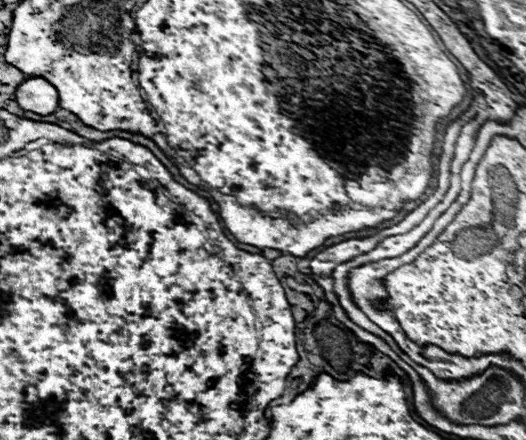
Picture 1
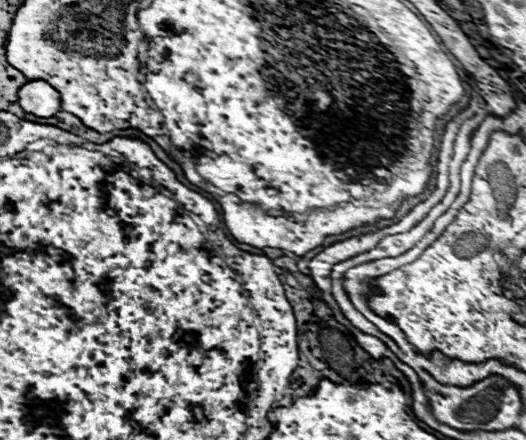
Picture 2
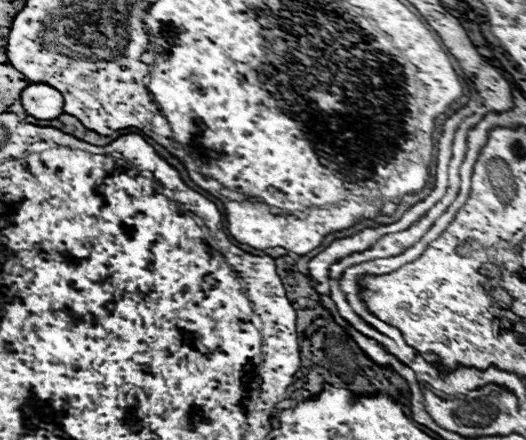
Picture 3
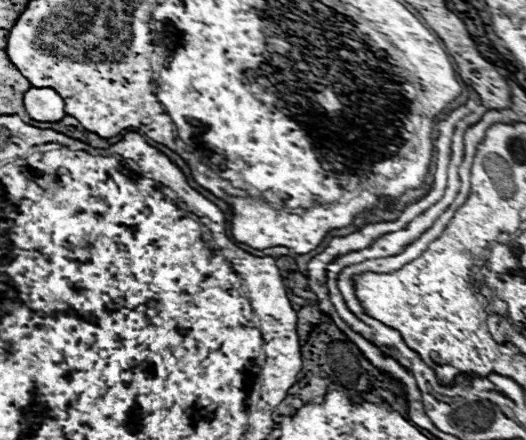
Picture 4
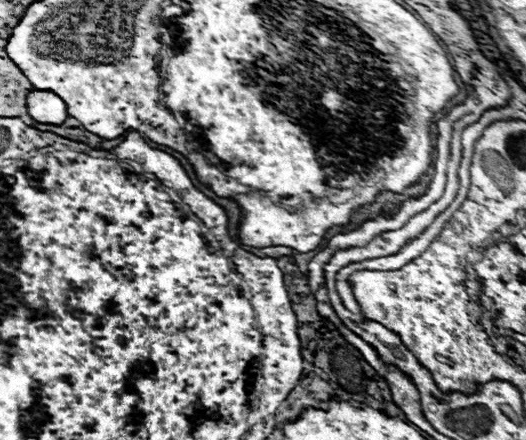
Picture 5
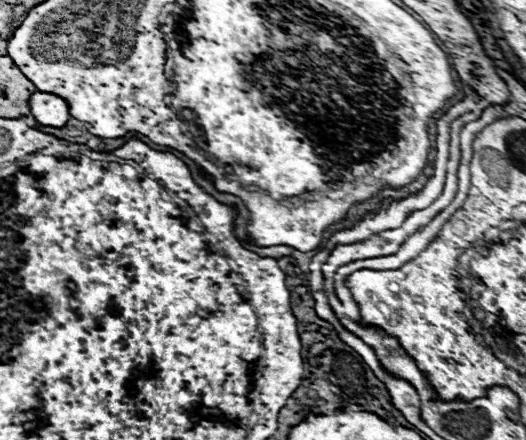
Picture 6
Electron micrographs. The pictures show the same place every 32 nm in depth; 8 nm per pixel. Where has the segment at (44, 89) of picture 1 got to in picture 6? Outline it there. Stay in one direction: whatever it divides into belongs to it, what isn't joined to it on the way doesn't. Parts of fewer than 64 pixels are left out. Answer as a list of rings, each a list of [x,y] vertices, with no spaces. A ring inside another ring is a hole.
[[[34,92],[30,96],[30,114],[44,126],[64,126],[70,118],[68,102],[50,92]]]

